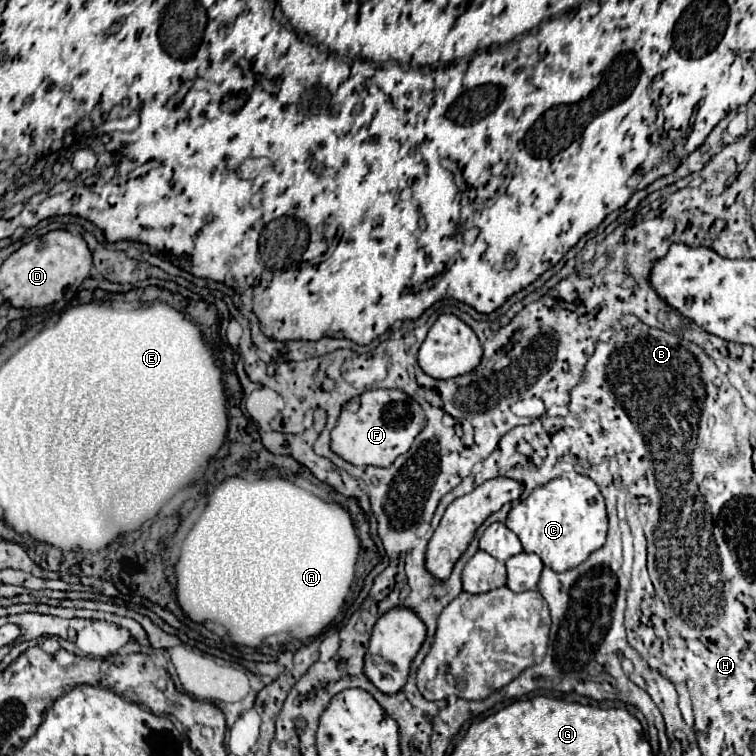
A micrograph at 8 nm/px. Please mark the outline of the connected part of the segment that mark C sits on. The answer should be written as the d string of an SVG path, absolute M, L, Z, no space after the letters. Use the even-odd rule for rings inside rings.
M581 474L561 476L539 486L529 498L513 504L505 524L521 540L523 552L537 554L553 572L565 572L579 566L593 550L605 544L607 536L603 496L591 478Z

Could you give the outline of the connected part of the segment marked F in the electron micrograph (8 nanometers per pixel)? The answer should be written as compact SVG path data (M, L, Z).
M369 390L349 400L331 432L331 450L353 466L391 466L425 428L421 406L403 390Z

